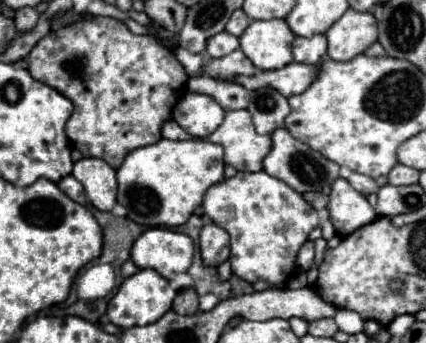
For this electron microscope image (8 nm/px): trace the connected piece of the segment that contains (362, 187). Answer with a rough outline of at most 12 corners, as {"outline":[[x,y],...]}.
{"outline":[[350,173],[348,183],[362,195],[378,193],[372,177]]}

